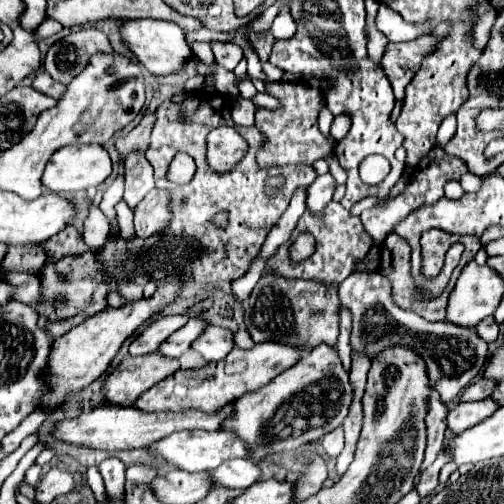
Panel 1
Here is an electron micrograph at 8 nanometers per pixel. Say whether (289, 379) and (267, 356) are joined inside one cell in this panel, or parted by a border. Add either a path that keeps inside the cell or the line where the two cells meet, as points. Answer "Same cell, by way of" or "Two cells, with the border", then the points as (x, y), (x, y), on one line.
Two cells, with the border (234, 403), (239, 401), (245, 393), (251, 393), (251, 391), (260, 389), (268, 382), (273, 381), (278, 374), (294, 366), (310, 350)

